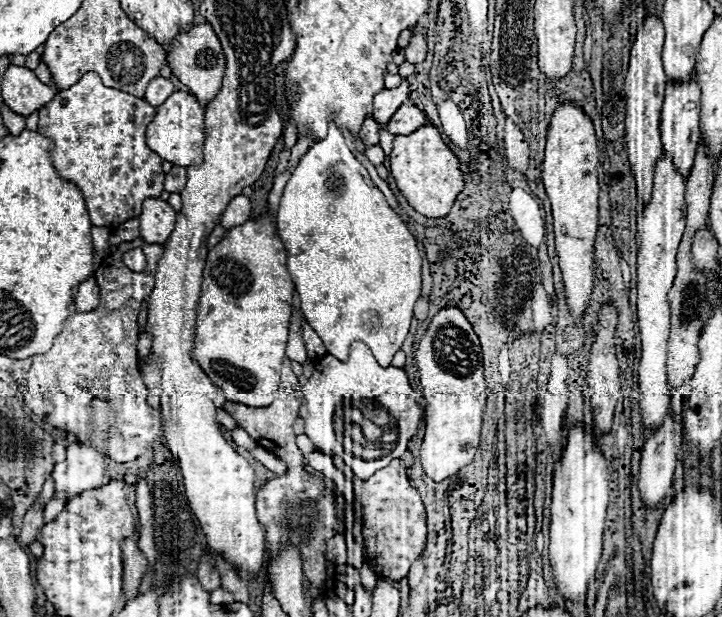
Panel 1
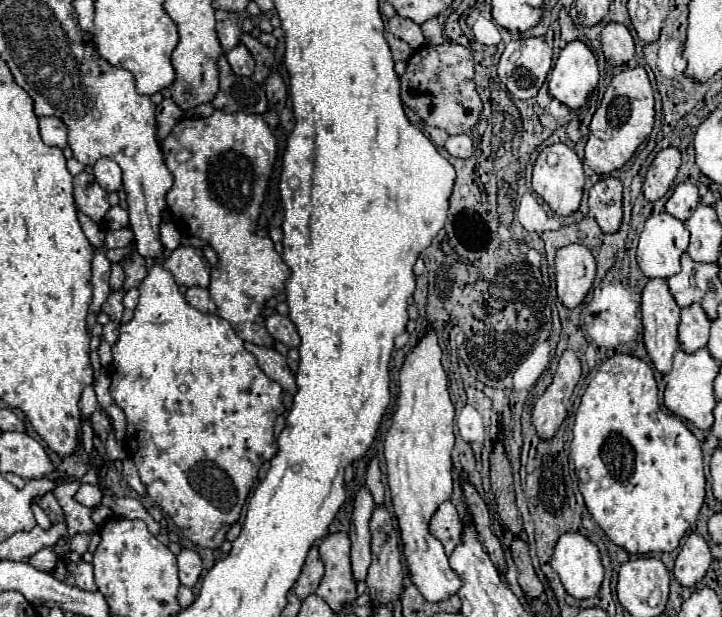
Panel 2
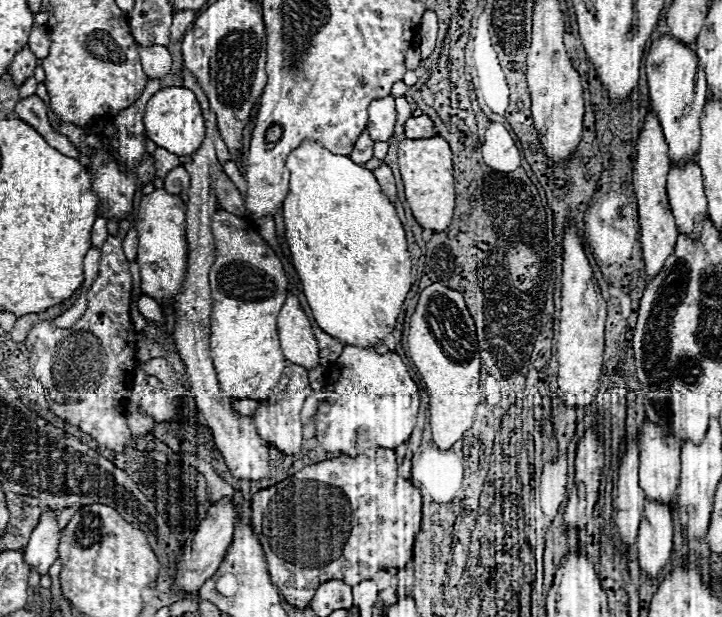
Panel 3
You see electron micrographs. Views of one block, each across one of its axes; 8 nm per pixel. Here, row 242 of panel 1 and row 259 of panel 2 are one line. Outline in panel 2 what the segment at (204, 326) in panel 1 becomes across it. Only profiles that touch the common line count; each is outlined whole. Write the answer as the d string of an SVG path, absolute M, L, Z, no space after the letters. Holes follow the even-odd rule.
M214 110L206 118L182 118L162 142L162 150L166 166L174 176L174 184L166 194L166 204L172 222L182 234L190 232L192 236L210 244L218 254L218 264L210 270L210 286L208 286L210 296L218 306L218 316L228 320L234 332L244 342L274 348L274 338L268 334L264 326L262 308L266 306L268 298L274 298L284 290L284 282L290 276L290 268L284 264L282 256L274 250L270 238L266 238L260 248L256 228L260 206L264 200L264 188L270 178L272 164L276 160L276 138L272 136L268 124L262 120L260 114L244 114L244 112L226 114L222 110Z

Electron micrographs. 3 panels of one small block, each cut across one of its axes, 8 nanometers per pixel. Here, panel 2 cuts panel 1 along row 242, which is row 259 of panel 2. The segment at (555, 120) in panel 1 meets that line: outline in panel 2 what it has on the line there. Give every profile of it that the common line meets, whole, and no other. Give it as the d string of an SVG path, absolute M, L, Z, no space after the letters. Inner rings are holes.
M568 244L556 252L558 298L566 308L582 304L596 278L596 262L582 244Z

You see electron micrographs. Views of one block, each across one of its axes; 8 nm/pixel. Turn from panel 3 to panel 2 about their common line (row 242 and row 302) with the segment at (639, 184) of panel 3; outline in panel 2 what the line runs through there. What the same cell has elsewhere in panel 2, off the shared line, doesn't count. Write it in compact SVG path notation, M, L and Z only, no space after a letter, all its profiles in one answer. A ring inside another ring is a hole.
M652 278L644 290L642 290L642 326L644 326L644 346L654 362L656 370L662 374L668 374L672 368L672 356L680 348L678 346L678 322L680 322L680 308L674 300L674 296L668 290L666 280Z

